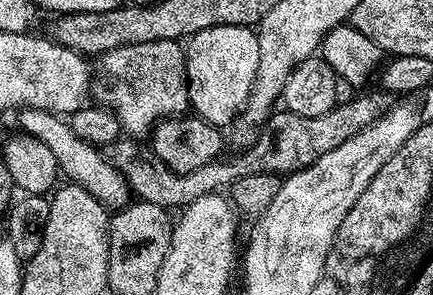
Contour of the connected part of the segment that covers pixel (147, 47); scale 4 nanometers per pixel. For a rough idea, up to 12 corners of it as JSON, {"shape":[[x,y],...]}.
{"shape":[[176,40],[100,57],[95,96],[126,137],[190,107]]}

